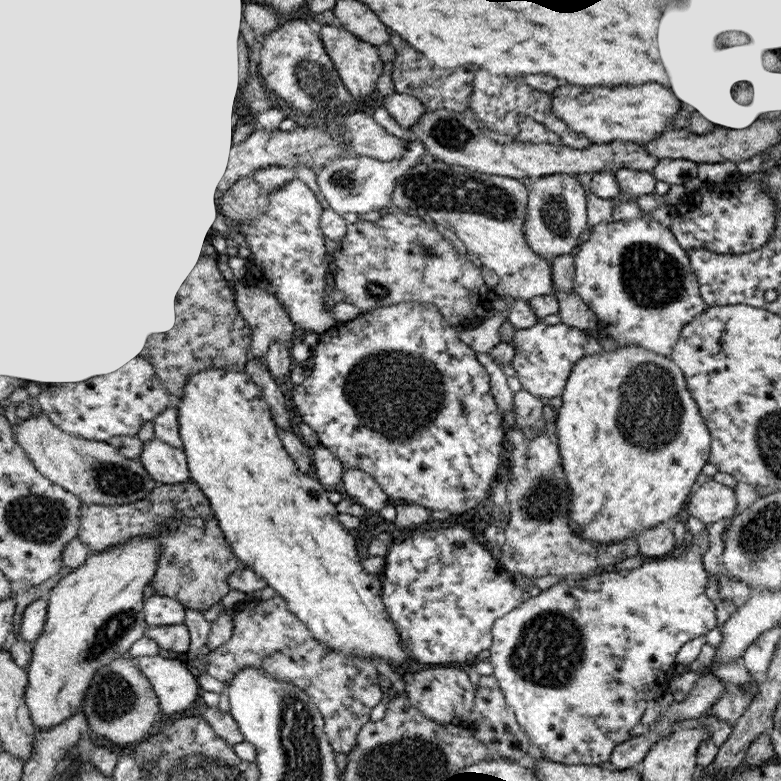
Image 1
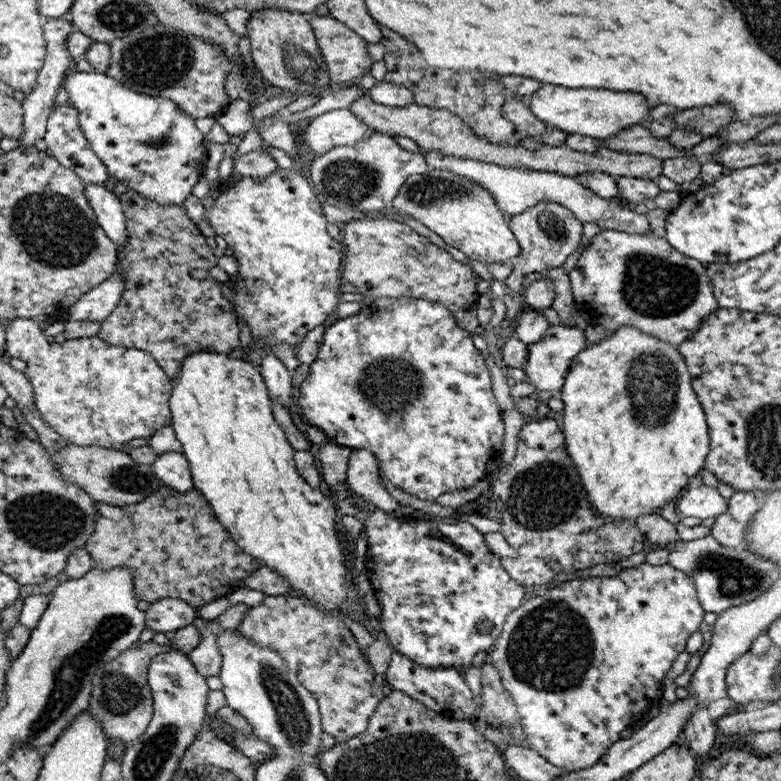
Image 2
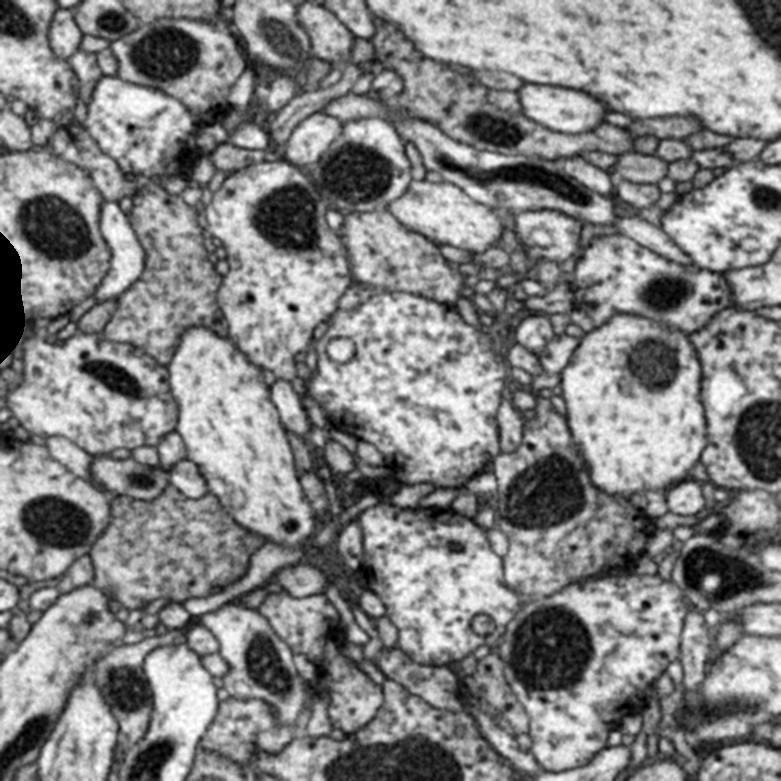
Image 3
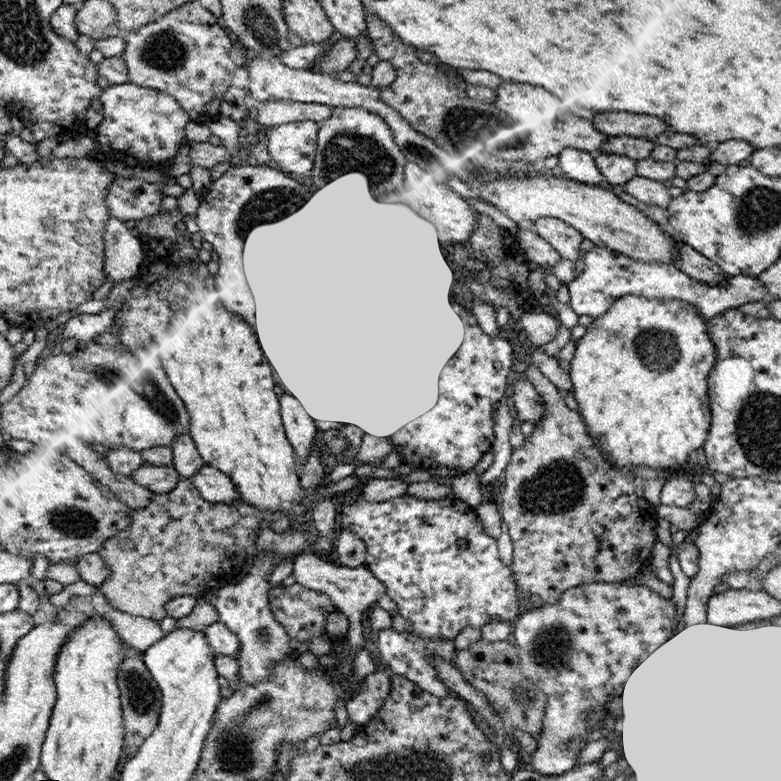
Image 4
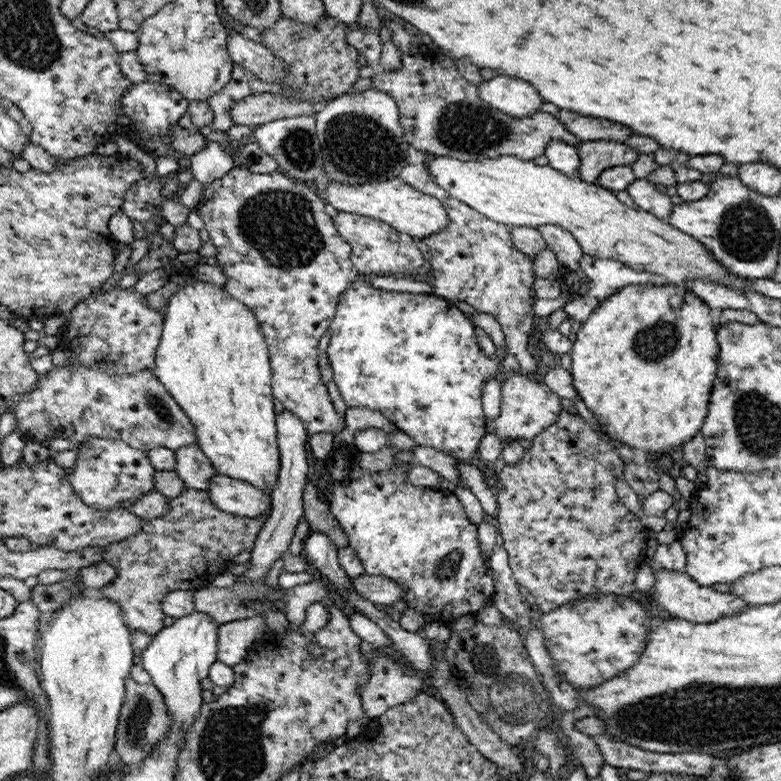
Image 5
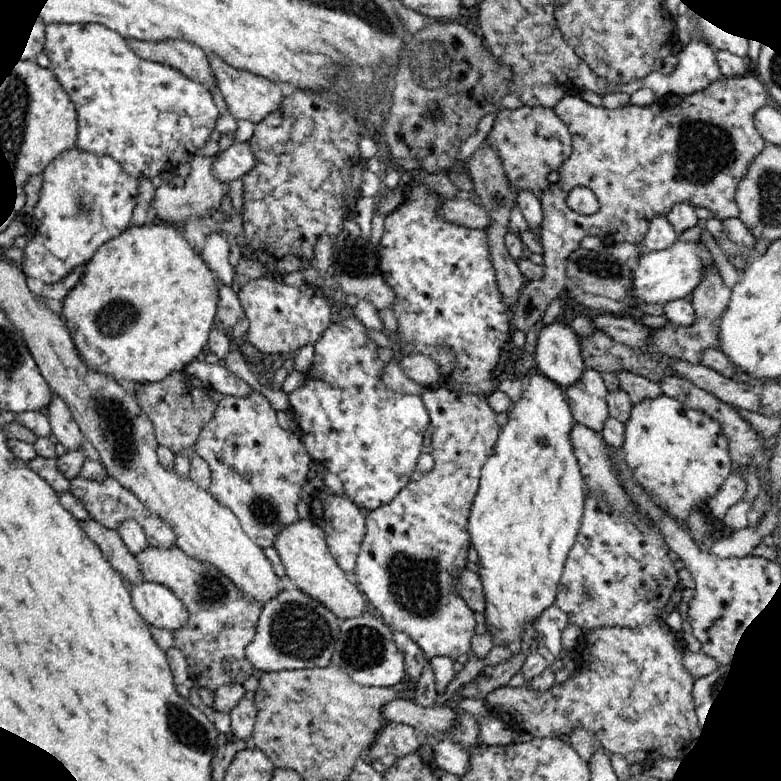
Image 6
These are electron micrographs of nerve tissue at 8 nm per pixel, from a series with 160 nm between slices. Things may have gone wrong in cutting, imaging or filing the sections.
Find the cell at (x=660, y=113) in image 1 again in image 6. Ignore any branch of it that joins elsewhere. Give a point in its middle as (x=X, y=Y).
(x=157, y=605)

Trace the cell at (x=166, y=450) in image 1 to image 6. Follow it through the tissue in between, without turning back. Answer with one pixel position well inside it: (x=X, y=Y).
(x=557, y=354)

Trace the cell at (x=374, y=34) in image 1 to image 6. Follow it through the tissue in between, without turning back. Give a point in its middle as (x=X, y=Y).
(x=248, y=776)

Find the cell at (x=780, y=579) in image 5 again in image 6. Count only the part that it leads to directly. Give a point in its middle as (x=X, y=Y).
(x=191, y=59)

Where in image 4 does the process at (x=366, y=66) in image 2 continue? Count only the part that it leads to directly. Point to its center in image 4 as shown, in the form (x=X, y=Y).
(x=305, y=16)

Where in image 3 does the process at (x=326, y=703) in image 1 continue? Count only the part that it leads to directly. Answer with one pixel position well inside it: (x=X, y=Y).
(x=311, y=625)

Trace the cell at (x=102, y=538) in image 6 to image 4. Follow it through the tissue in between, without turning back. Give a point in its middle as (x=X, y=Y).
(x=621, y=123)

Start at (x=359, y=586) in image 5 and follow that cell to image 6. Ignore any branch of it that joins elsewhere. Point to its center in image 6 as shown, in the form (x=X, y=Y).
(x=462, y=212)

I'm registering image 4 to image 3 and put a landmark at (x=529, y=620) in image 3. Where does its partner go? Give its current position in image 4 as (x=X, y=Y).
(x=534, y=616)

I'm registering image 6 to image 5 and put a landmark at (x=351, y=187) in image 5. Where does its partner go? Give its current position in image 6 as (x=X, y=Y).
(x=329, y=589)

